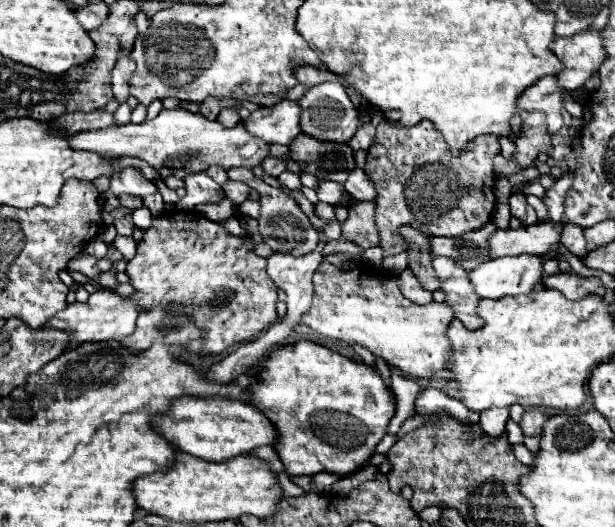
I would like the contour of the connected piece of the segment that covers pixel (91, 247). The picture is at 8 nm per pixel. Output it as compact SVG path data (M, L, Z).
M94 238L92 242L88 242L86 244L86 248L84 248L88 254L92 254L94 258L98 258L98 260L102 260L106 254L108 254L108 244L106 242L102 242L100 238Z

